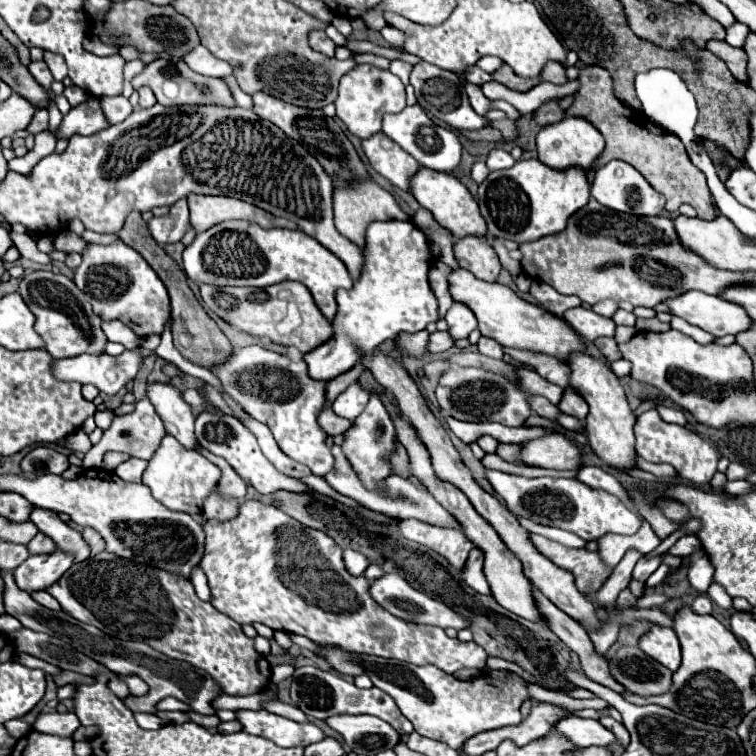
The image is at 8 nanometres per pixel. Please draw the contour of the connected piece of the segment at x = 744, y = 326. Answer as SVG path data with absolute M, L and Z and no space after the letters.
M701 291L683 293L675 299L669 299L667 305L671 307L673 315L717 337L723 337L729 333L737 335L741 331L751 329L753 325L753 319L745 313L741 305L725 301L723 297L701 293Z

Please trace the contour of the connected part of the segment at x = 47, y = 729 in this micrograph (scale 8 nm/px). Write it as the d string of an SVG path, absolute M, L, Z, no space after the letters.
M41 713L33 725L39 733L57 735L57 737L73 737L73 733L79 729L79 719L75 713Z

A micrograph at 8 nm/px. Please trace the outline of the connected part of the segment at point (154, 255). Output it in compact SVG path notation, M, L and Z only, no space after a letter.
M137 211L129 213L129 217L125 219L125 225L117 231L117 237L123 243L127 243L129 247L137 249L145 257L145 261L149 261L149 265L153 265L153 271L165 283L165 287L169 291L169 297L171 297L171 319L173 319L171 333L173 333L173 343L179 349L179 353L185 359L189 359L191 363L201 365L201 367L213 367L215 363L225 361L233 353L233 347L231 347L229 339L221 333L217 323L203 311L203 307L195 299L193 291L187 285L187 275L183 273L183 269L155 243L155 239L151 237L151 233L147 229L147 223L141 219L141 213L137 213Z

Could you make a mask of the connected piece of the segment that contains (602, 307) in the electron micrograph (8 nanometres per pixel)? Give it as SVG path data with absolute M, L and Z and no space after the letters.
M611 299L599 301L599 303L593 305L593 311L599 313L599 315L605 315L605 317L613 317L613 313L615 313L617 309L619 309L619 305L617 305L615 301L611 301Z

